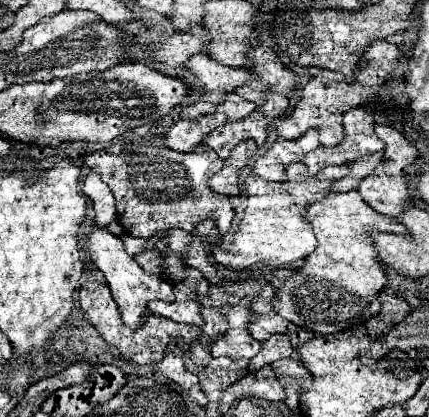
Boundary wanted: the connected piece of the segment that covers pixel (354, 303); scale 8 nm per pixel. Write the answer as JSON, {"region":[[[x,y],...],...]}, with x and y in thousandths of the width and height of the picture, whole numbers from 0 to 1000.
{"region":[[[830,453],[765,463],[751,482],[718,492],[709,520],[727,540],[741,588],[713,612],[709,635],[639,693],[639,751],[732,803],[769,803],[844,779],[886,746],[881,703],[900,683],[900,655],[881,635],[881,607],[858,559],[881,549],[946,564],[946,549],[918,520],[876,511]]]}

